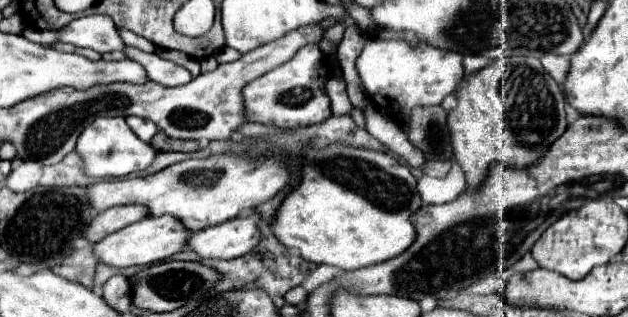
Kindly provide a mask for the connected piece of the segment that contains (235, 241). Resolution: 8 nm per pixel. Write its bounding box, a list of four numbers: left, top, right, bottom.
[188,215,260,259]

